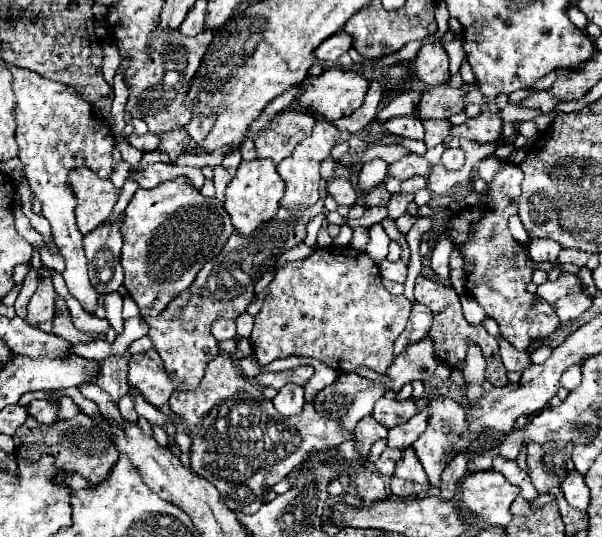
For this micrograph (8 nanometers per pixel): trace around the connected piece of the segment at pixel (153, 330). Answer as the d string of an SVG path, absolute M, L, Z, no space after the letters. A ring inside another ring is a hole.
M319 200L309 210L301 208L295 212L279 208L277 216L261 228L257 228L253 236L243 238L239 236L239 232L233 232L225 248L201 268L189 290L185 290L183 294L179 294L179 298L169 302L169 308L165 308L161 316L145 318L145 322L149 324L147 336L151 338L153 348L163 358L167 372L181 376L183 390L195 388L201 376L205 374L205 366L219 354L217 340L211 336L211 322L215 318L237 318L247 310L253 298L255 282L273 268L281 254L303 242L307 222L315 218L319 212L323 212L323 200ZM177 346L181 346L181 360L173 360Z

